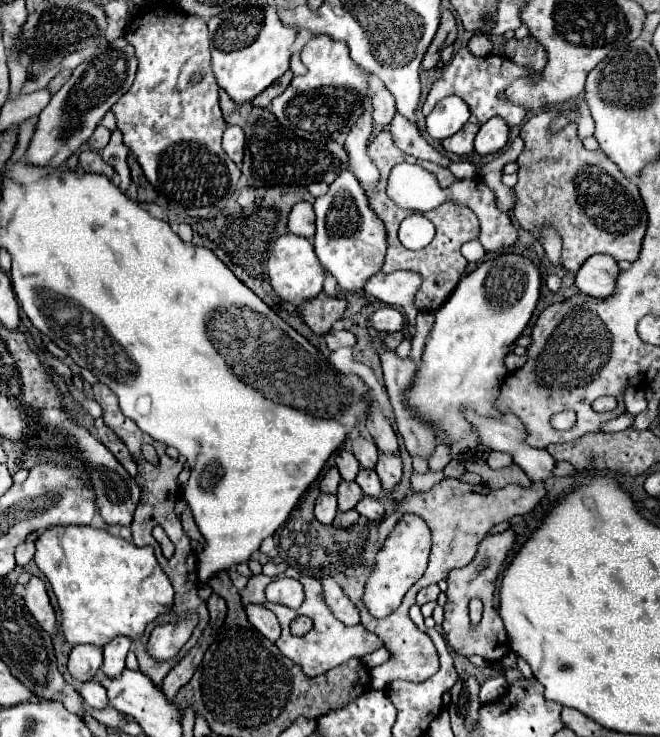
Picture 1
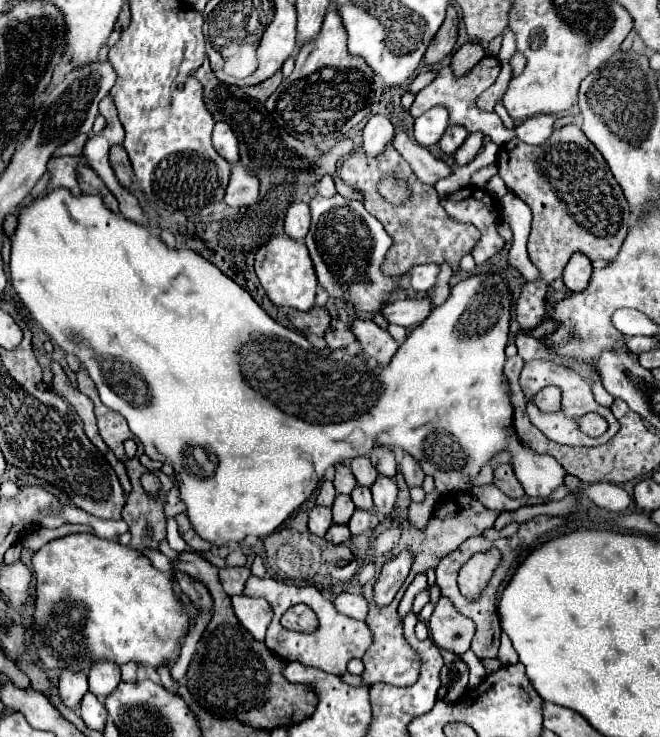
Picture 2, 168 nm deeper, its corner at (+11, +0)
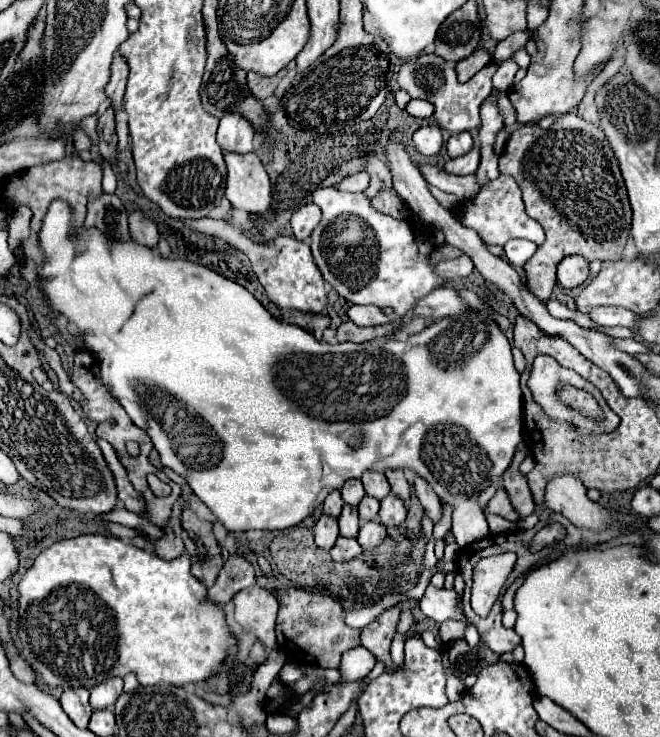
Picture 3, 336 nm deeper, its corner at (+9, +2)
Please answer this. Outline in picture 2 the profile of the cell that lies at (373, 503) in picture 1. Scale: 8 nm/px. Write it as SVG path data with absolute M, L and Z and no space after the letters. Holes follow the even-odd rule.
M356 510L354 516L350 518L348 528L350 528L352 536L358 536L358 534L364 534L364 532L376 528L378 524L380 524L380 520L378 520L376 514L372 514L372 512L364 512L364 510Z

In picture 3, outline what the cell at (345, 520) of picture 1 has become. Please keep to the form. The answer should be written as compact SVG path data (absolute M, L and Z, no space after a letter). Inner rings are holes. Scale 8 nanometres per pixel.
M338 536L336 544L334 544L332 550L330 550L330 556L332 556L336 562L342 562L342 560L350 560L350 558L360 556L360 552L362 552L362 548L360 548L360 544L356 542L356 538Z

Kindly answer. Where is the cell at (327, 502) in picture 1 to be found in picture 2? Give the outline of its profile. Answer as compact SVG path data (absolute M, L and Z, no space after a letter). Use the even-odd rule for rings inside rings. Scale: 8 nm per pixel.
M314 506L310 510L310 522L308 522L310 532L324 538L324 534L328 532L328 526L332 526L332 510L324 506Z

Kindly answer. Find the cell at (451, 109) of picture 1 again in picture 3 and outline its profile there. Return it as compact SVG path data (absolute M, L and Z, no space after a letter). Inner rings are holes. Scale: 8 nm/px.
M428 124L428 126L418 128L414 132L412 140L414 140L420 154L434 156L440 152L440 146L442 146L442 130L438 124Z

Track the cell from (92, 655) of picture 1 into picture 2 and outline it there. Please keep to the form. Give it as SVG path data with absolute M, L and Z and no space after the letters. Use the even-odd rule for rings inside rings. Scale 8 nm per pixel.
M64 670L60 676L60 700L64 700L64 706L70 710L78 710L84 694L88 692L88 680L86 674L72 674L70 670Z

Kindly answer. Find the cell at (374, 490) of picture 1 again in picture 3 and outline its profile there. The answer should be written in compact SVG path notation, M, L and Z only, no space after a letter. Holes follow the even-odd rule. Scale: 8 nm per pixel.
M364 496L362 502L358 504L360 518L362 520L374 520L374 518L378 518L378 508L380 508L378 500L374 500L372 496Z

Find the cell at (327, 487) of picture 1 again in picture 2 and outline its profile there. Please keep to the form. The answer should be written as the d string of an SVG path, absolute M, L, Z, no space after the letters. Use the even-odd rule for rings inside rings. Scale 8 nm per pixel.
M324 480L324 482L322 482L322 486L320 486L320 492L318 492L316 502L318 502L318 504L322 504L322 506L326 506L326 508L330 508L330 506L332 506L332 502L334 502L334 498L336 498L334 484L332 484L330 480Z

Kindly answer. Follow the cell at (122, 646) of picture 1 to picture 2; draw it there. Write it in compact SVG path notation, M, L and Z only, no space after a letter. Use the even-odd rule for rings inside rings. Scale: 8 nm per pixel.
M112 662L94 664L88 674L88 684L90 684L90 692L96 698L106 698L120 684L120 666Z

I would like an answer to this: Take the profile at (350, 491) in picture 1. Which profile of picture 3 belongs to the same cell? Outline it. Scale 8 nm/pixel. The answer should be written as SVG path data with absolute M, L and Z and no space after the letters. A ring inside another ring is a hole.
M344 504L342 506L342 514L338 516L338 524L340 524L340 534L342 536L350 536L356 538L358 534L358 524L360 524L360 516L358 516L358 508Z

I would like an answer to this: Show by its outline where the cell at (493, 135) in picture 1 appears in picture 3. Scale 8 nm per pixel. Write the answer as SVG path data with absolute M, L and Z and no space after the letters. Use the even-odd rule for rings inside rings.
M474 144L474 148L454 160L448 160L444 170L450 174L474 174L478 170L478 162L480 162L480 148Z

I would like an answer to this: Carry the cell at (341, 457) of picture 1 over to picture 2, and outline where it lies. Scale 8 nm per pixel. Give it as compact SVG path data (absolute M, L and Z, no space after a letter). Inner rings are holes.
M336 466L334 486L338 494L352 494L352 490L356 488L356 478L348 466Z

